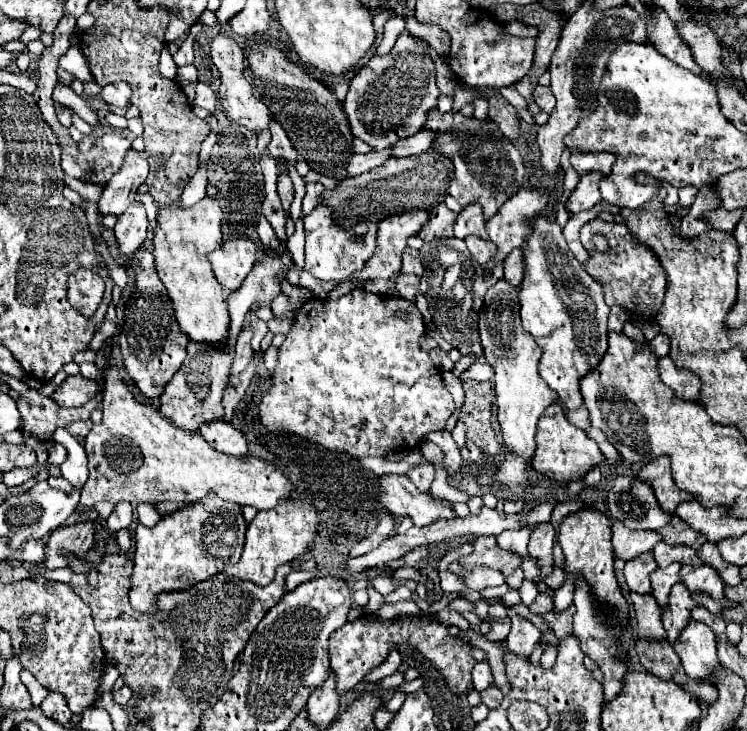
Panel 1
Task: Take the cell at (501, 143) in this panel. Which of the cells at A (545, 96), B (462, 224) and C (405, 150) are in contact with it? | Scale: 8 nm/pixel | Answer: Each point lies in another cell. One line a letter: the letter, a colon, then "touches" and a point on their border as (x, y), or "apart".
A: apart
B: touches (481, 208)
C: touches (432, 136)

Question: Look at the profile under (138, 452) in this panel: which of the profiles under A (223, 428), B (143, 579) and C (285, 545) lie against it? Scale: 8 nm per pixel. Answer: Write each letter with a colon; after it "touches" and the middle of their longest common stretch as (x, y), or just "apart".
A: touches (219, 451)
B: touches (219, 498)
C: touches (275, 505)

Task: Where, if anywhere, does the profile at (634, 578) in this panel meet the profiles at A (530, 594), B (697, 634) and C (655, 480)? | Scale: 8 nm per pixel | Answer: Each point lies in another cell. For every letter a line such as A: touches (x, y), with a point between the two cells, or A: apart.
A: apart
B: apart
C: apart

